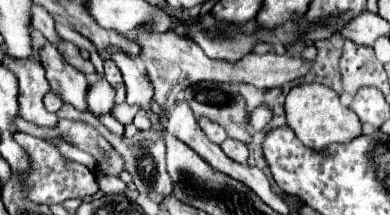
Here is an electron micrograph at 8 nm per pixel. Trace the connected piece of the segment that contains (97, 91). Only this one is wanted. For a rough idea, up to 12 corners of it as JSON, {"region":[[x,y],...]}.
{"region":[[102,77],[90,83],[86,99],[94,115],[110,113],[114,89]]}

